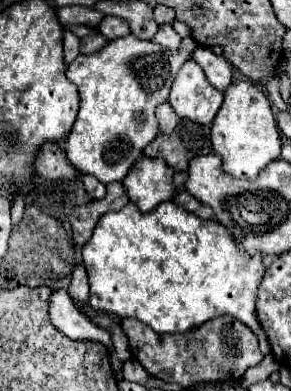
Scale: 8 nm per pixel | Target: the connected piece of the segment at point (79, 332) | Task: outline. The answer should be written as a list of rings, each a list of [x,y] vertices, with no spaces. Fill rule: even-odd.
[[[57,290],[51,294],[51,304],[49,304],[49,316],[53,326],[63,332],[67,338],[79,342],[79,340],[91,340],[91,342],[101,342],[107,348],[113,348],[111,334],[103,330],[101,326],[93,324],[87,316],[79,314],[73,306],[73,300],[65,290]]]

